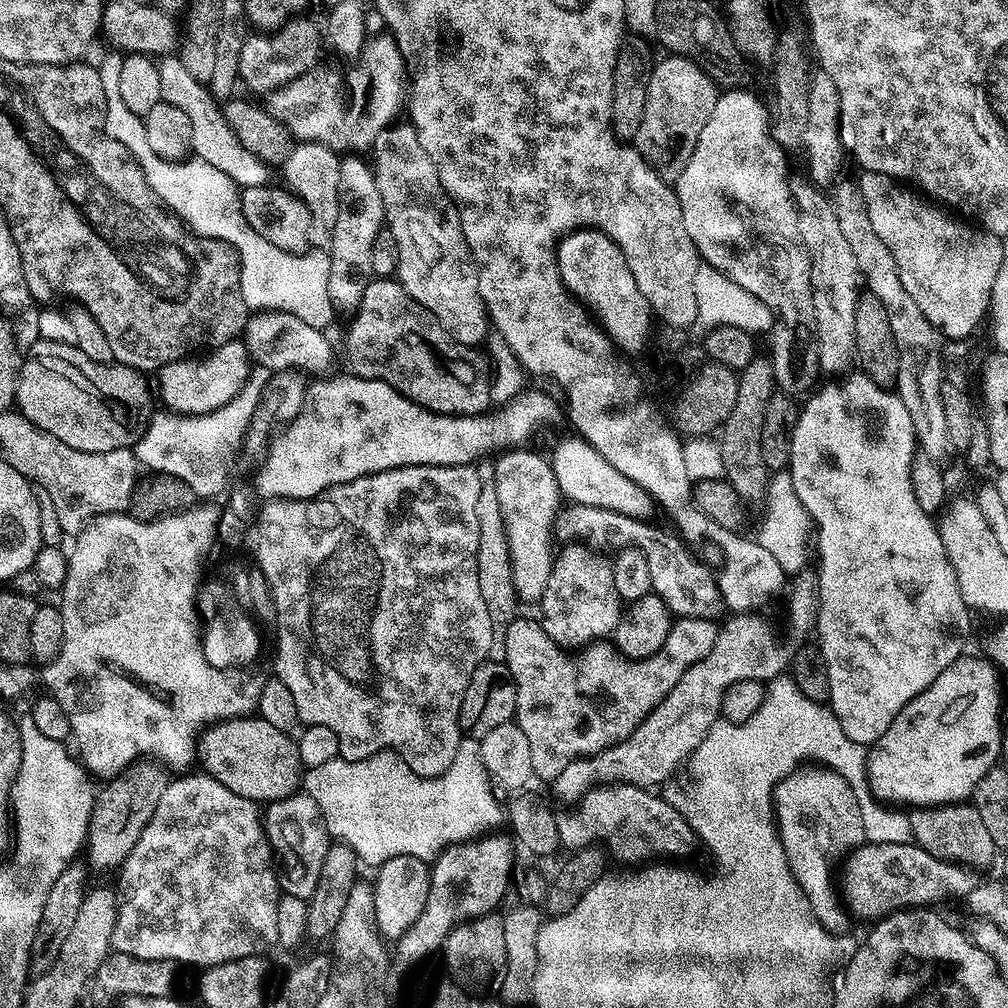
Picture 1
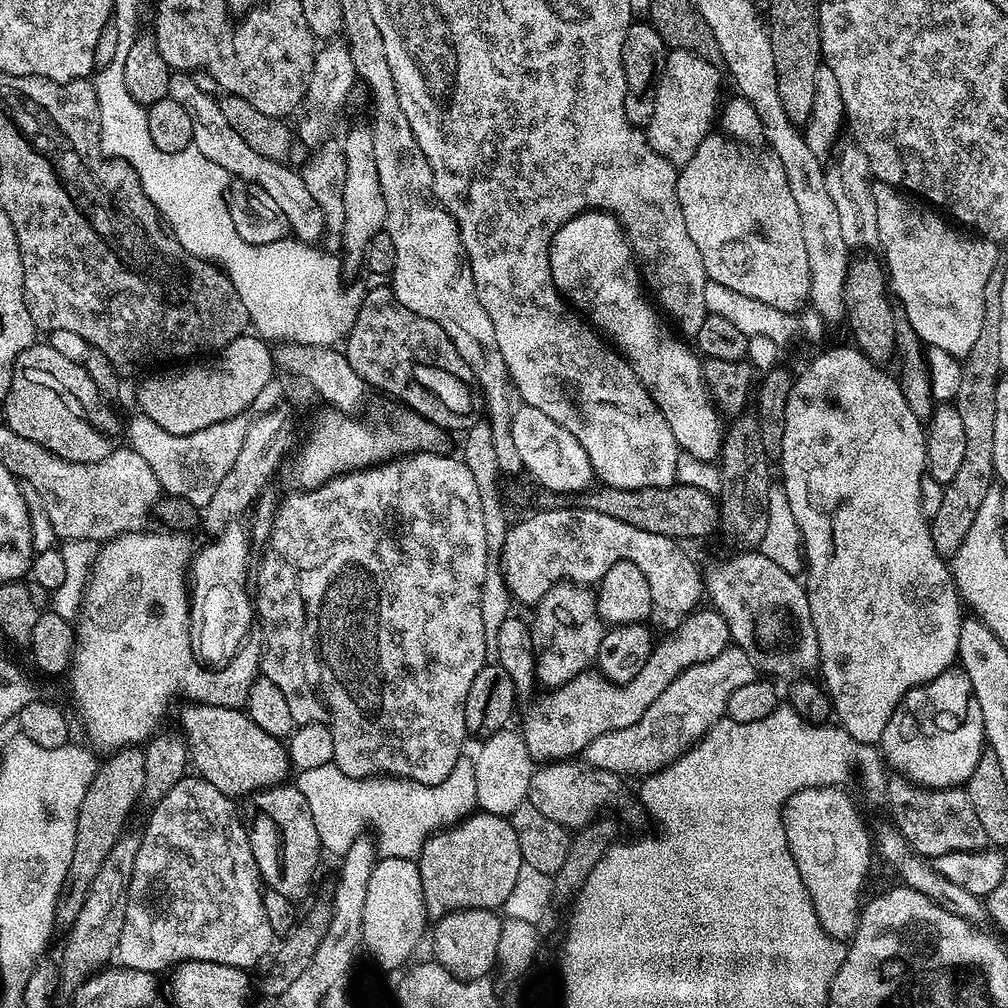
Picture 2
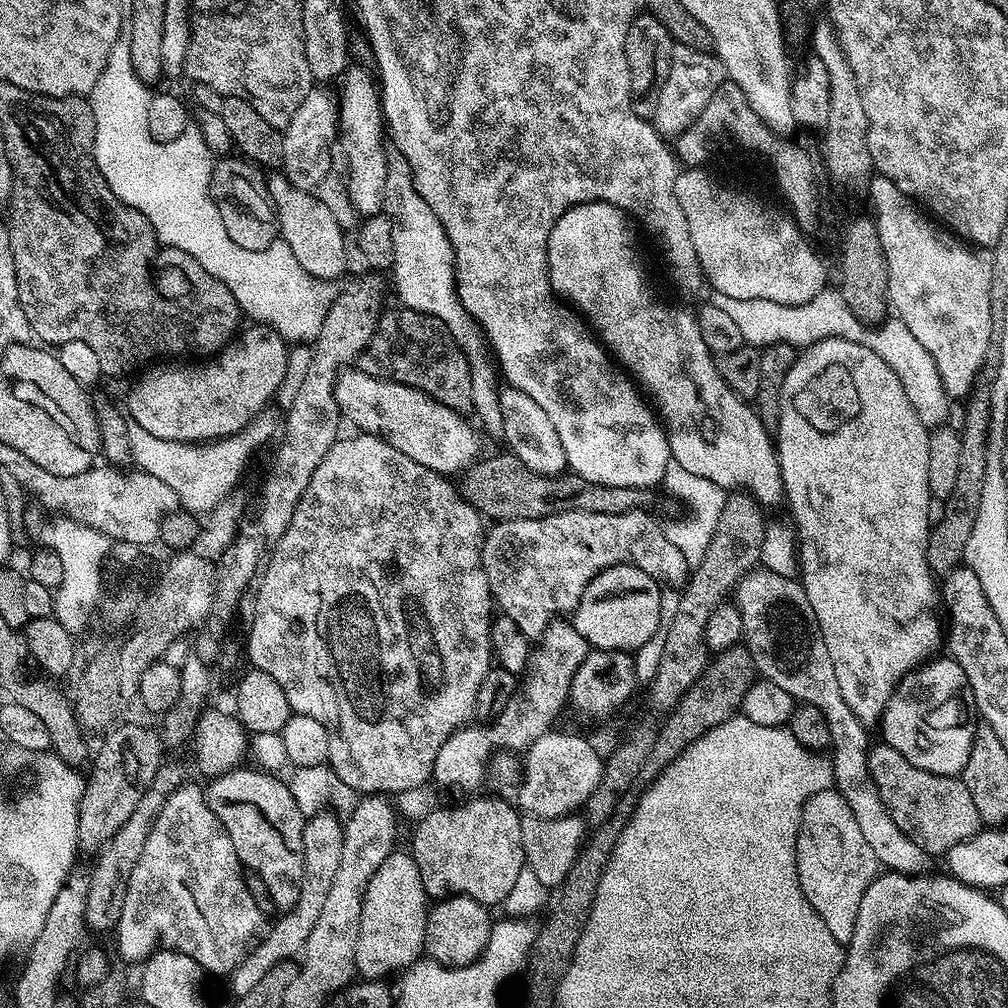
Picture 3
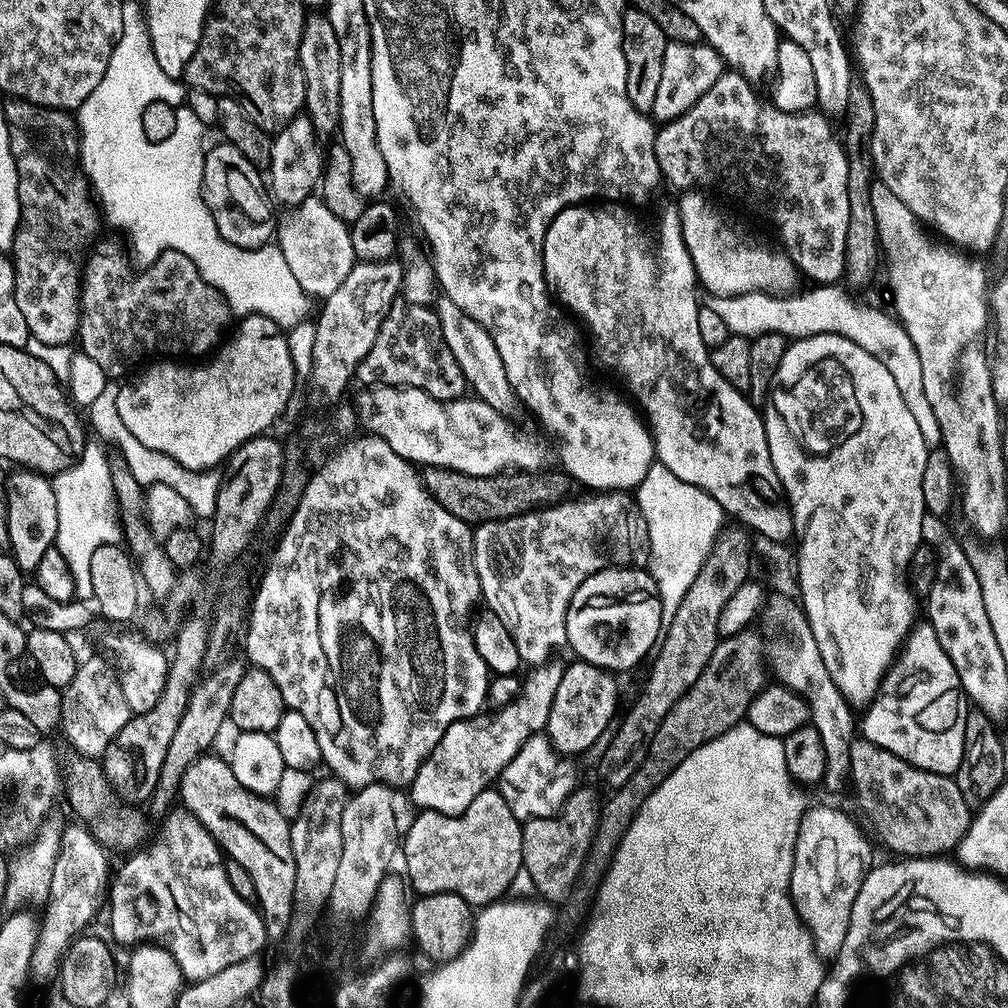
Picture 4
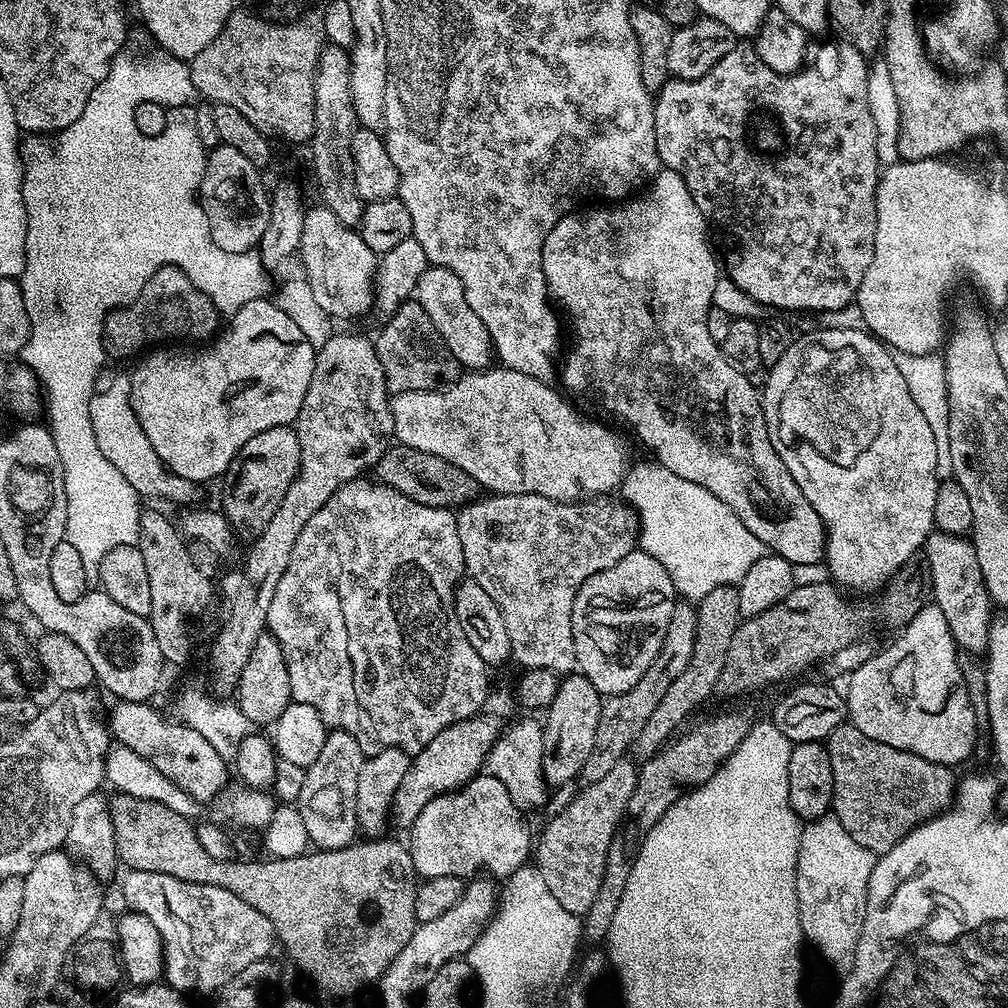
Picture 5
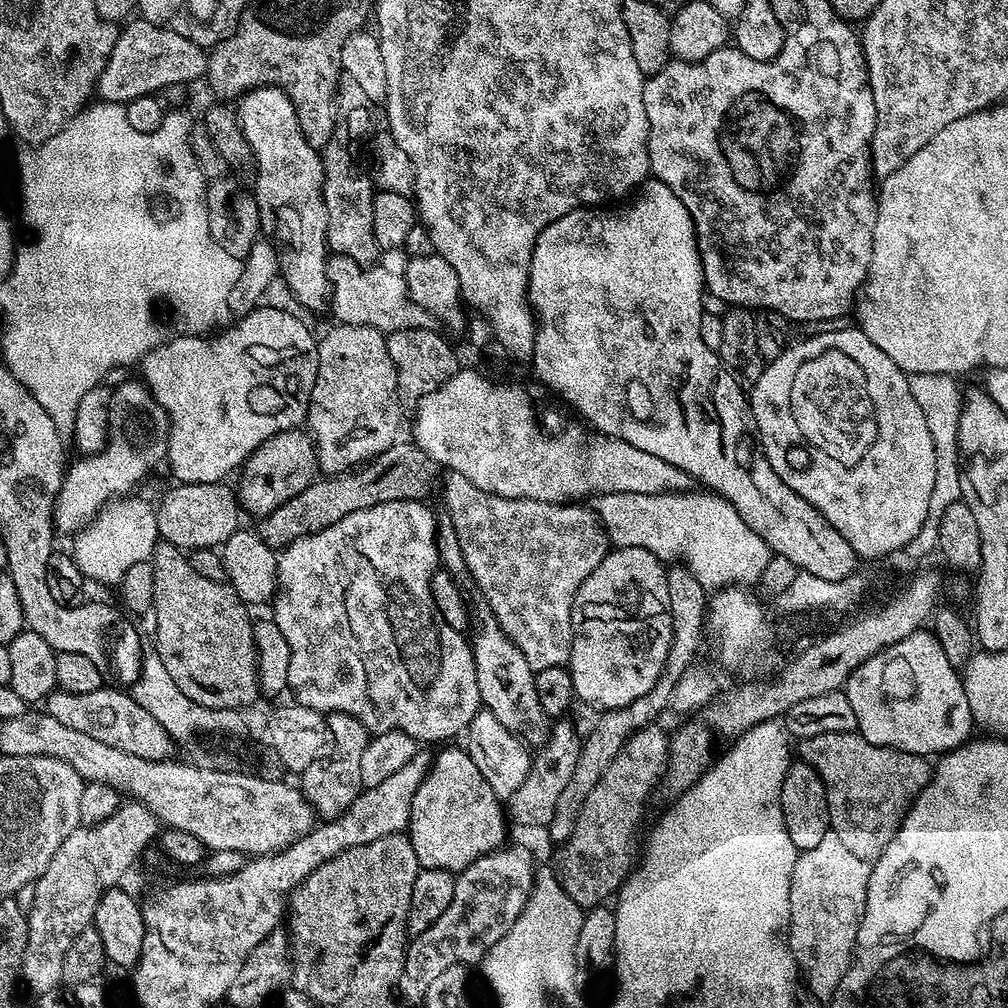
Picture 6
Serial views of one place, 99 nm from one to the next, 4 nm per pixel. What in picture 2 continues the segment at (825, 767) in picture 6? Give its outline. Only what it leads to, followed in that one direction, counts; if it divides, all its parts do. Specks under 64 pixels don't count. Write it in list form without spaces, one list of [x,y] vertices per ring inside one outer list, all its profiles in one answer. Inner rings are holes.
[[[892,774],[886,780],[887,800],[888,808],[896,819],[895,831],[906,838],[918,856],[935,858],[951,852],[978,852],[989,847],[985,827],[981,825],[977,811],[963,787],[925,790],[905,776]]]

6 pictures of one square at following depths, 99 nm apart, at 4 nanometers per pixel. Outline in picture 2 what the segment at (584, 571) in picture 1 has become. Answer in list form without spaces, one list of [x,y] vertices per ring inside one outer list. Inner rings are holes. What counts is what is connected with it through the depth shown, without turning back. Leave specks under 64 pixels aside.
[[[556,584],[535,605],[534,612],[536,621],[531,621],[530,631],[536,661],[535,679],[551,690],[561,688],[580,672],[589,671],[606,631],[596,608],[596,592],[583,584]]]

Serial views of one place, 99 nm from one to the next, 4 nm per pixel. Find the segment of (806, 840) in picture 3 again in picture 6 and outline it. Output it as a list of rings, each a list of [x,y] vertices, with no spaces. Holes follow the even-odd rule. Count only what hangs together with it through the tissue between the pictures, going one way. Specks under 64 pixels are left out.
[[[829,835],[814,846],[814,850],[801,852],[794,862],[790,878],[790,903],[793,912],[792,943],[797,956],[807,969],[808,980],[820,996],[833,996],[842,982],[845,969],[849,965],[849,949],[856,945],[858,926],[866,910],[868,879],[872,873],[872,864],[867,860],[850,854],[838,837]]]

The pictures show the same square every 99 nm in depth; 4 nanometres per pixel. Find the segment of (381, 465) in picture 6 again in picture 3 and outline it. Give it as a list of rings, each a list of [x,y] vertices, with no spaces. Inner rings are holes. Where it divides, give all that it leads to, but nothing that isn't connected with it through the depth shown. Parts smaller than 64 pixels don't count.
[[[503,454],[481,459],[467,469],[464,481],[458,488],[469,504],[489,521],[525,520],[546,518],[563,512],[585,512],[586,514],[622,514],[633,510],[644,510],[649,506],[649,489],[630,486],[606,486],[590,482],[575,474],[543,476],[530,470],[517,456]]]

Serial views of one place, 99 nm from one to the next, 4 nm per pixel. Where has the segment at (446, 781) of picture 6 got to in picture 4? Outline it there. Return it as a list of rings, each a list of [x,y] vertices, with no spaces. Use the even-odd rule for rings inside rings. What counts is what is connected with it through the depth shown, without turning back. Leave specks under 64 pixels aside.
[[[489,786],[482,794],[478,794],[478,798],[474,798],[474,802],[470,802],[470,806],[466,806],[464,812],[459,812],[456,816],[450,814],[442,814],[431,811],[417,811],[417,816],[413,818],[412,825],[407,825],[406,831],[402,836],[402,860],[404,856],[404,864],[408,867],[407,879],[410,881],[411,887],[417,888],[417,893],[429,896],[435,892],[457,892],[464,900],[467,900],[469,904],[473,906],[487,906],[503,897],[504,892],[512,883],[516,880],[516,875],[521,875],[524,867],[524,855],[522,854],[522,836],[524,830],[521,820],[512,813],[512,805],[508,804],[504,795],[495,787]]]

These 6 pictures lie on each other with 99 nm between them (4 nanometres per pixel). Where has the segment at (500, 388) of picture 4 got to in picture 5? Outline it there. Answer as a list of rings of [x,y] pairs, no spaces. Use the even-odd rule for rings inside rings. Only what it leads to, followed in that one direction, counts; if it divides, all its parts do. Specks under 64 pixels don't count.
[[[430,266],[418,278],[414,299],[420,303],[424,312],[430,314],[430,321],[438,330],[442,342],[456,361],[468,370],[487,369],[494,360],[492,338],[482,318],[470,310],[470,302],[466,302],[466,294],[462,290],[462,282],[458,282],[458,274],[445,268]]]

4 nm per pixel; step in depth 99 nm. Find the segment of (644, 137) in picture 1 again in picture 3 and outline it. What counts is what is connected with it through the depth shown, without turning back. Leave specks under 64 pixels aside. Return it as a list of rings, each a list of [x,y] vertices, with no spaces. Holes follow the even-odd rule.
[[[673,47],[670,70],[665,72],[664,81],[660,83],[658,106],[650,123],[656,127],[661,137],[680,136],[696,121],[698,114],[706,110],[706,102],[710,102],[714,90],[718,90],[718,86],[725,79],[724,63],[711,51],[699,52],[693,48]]]

